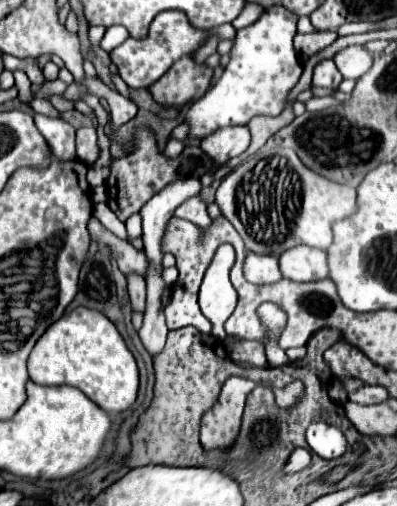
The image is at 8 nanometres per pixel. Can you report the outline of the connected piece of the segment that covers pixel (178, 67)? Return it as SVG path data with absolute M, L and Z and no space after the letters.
M192 56L178 60L154 88L148 88L156 102L162 106L182 106L186 102L198 100L210 86L212 70L202 64L194 64Z

